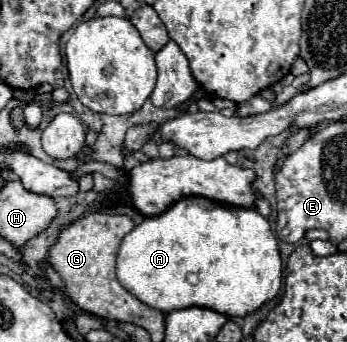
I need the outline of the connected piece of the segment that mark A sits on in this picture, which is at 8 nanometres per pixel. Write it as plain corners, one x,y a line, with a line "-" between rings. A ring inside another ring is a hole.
185,197
165,213
145,217
129,231
117,253
117,279
139,301
163,313
187,307
207,307
229,317
245,317
271,301
281,289
281,255
269,221
257,209
233,207
207,197

